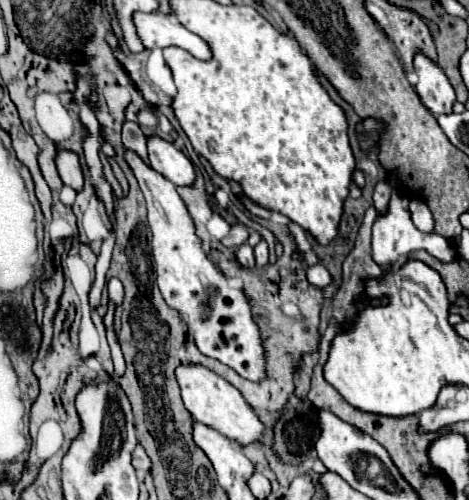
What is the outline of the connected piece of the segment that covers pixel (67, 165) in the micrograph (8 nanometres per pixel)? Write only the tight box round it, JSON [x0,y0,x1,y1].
[56,147,84,191]

